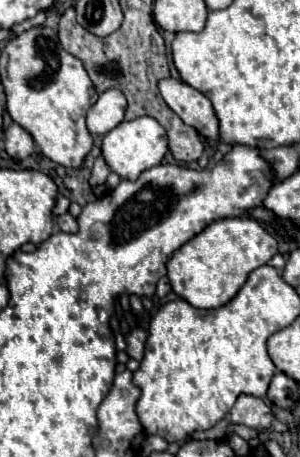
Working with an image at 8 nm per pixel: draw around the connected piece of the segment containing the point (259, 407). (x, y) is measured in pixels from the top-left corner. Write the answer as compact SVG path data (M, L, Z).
M242 394L230 410L230 420L234 424L244 424L244 426L254 428L258 432L268 430L272 418L274 418L274 414L262 398L246 396L246 394Z

